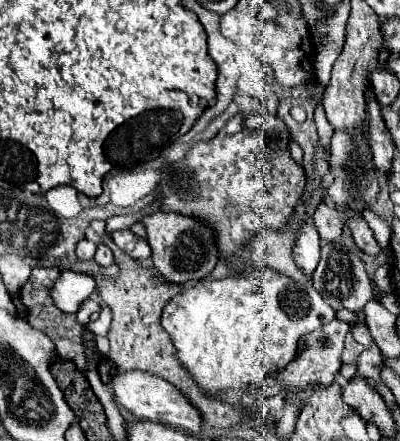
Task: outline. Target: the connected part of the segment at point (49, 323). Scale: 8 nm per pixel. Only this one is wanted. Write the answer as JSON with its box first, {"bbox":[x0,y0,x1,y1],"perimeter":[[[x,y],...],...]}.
{"bbox":[19,266,87,372],"perimeter":[[[35,266],[31,270],[29,280],[21,286],[19,294],[21,294],[21,302],[27,306],[27,322],[33,324],[35,328],[41,328],[49,338],[53,338],[57,352],[61,358],[65,358],[65,362],[73,362],[77,368],[81,368],[81,372],[87,372],[87,346],[85,346],[85,328],[77,322],[76,314],[65,314],[65,312],[57,312],[57,308],[53,308],[53,302],[49,300],[49,284],[53,284],[53,280],[57,280],[57,272],[59,268],[45,268],[45,266]]]}

